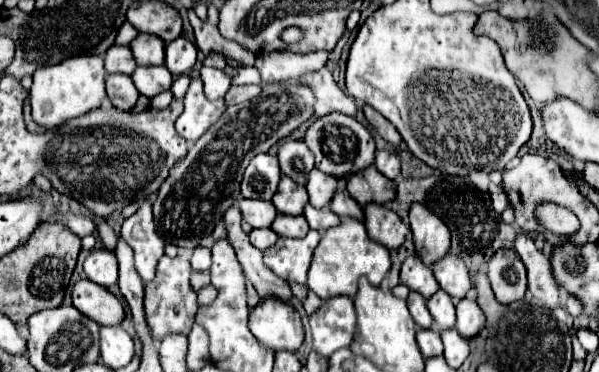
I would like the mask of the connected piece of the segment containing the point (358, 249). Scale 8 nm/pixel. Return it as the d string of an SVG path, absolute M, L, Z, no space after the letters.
M343 218L339 226L333 226L325 230L319 246L315 248L313 262L307 274L307 286L313 290L321 300L333 298L333 296L355 296L357 292L357 280L361 276L367 276L373 286L379 286L379 282L385 278L385 274L391 268L389 250L383 244L377 244L367 236L365 224L355 218Z

